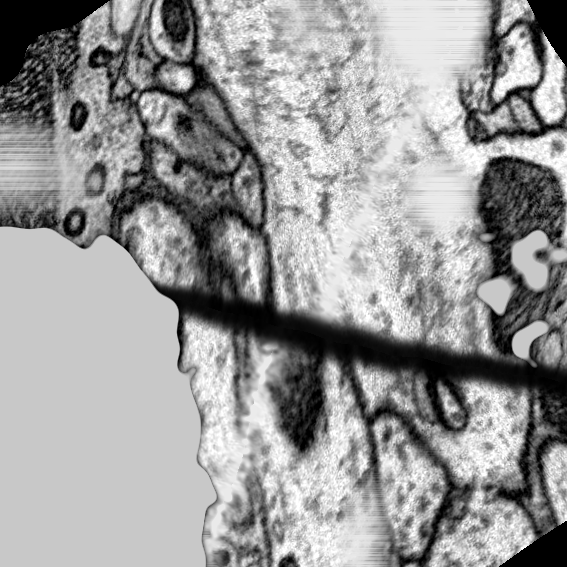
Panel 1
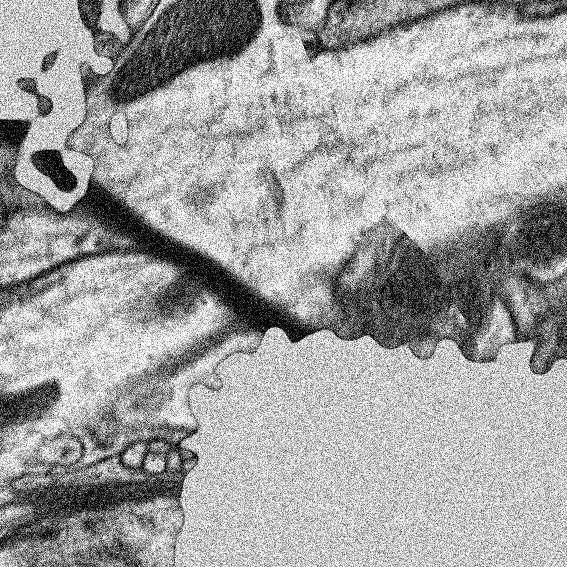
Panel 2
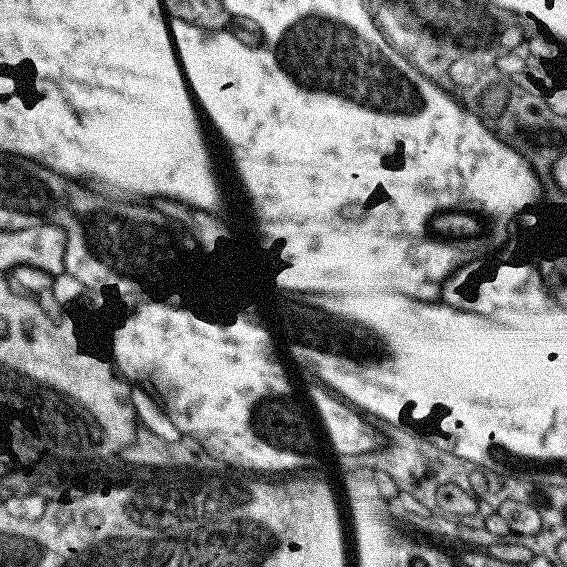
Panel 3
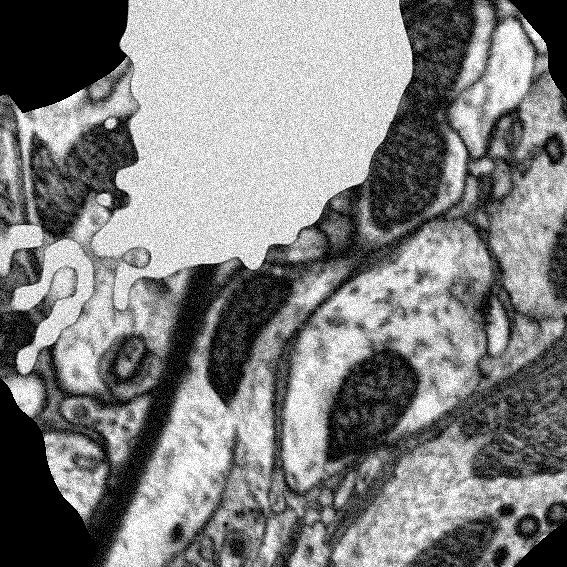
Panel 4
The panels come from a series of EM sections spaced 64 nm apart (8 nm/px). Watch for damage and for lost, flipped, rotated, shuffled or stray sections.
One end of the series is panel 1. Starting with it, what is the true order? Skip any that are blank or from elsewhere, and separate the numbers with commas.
1, 2, 3, 4

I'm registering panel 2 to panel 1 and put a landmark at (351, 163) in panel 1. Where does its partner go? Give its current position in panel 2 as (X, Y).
(369, 164)

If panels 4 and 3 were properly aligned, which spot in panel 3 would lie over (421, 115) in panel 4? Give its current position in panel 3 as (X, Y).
(72, 218)

